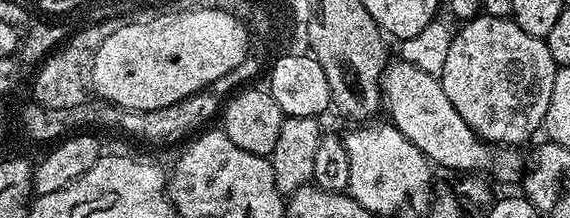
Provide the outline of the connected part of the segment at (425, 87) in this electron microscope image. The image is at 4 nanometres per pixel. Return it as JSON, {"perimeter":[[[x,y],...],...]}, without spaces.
{"perimeter":[[[391,60],[382,71],[382,104],[389,124],[395,125],[435,166],[477,171],[482,175],[491,173],[502,185],[523,180],[524,157],[522,161],[518,154],[521,152],[514,147],[492,145],[477,137],[474,129],[460,119],[460,111],[448,103],[448,95],[444,95],[441,80],[437,76],[422,71],[410,62]]]}

